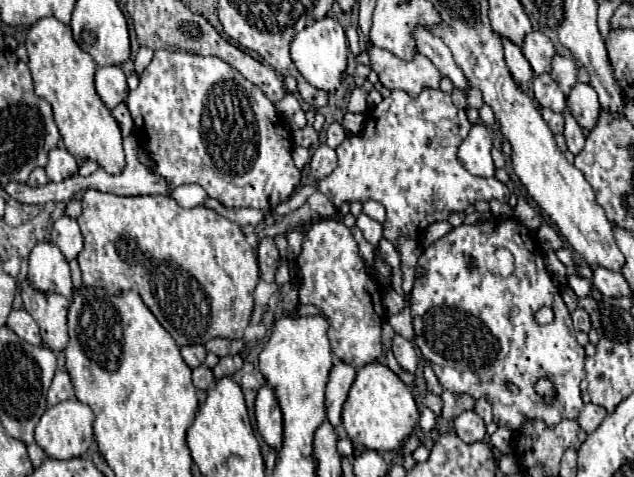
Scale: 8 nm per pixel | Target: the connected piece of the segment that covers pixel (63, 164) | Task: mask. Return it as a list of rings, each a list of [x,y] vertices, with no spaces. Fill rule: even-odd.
[[[57,146],[49,152],[49,162],[45,166],[45,172],[51,182],[61,182],[69,176],[75,176],[77,170],[79,170],[77,158],[73,154],[69,154],[67,148]]]

